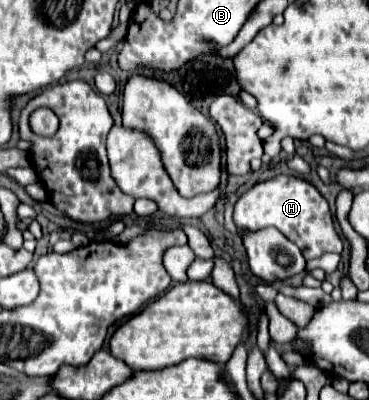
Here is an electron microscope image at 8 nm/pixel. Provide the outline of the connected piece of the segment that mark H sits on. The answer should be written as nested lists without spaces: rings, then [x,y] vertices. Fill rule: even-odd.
[[[276,176],[242,194],[234,206],[234,224],[238,230],[250,232],[274,226],[302,250],[306,260],[320,258],[326,252],[342,252],[344,248],[326,198],[310,182],[296,176]]]

